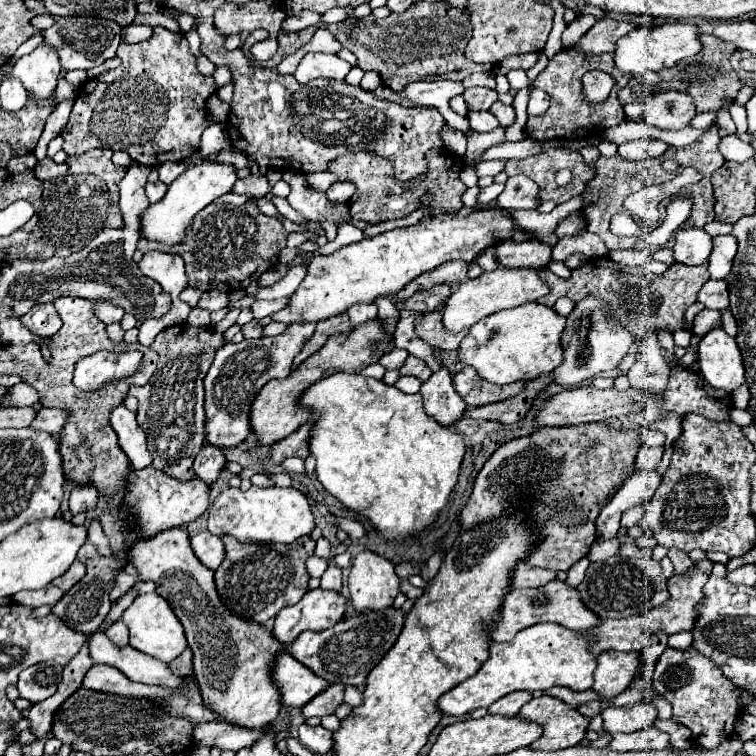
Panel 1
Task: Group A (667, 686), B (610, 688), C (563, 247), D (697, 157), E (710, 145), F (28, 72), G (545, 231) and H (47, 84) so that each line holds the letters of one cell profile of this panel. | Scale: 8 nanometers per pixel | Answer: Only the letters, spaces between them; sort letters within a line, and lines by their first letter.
A
B
C
D E
F H
G

